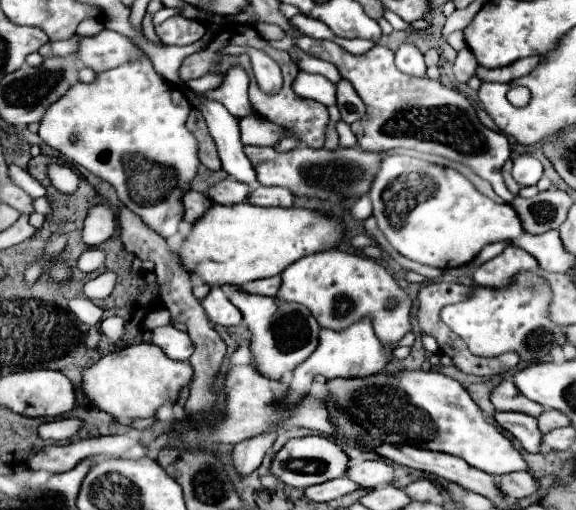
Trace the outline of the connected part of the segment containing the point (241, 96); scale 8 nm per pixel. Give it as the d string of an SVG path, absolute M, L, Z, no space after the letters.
M240 66L230 68L222 84L204 93L204 96L209 100L220 102L236 118L252 114L252 106L248 102L248 76Z

